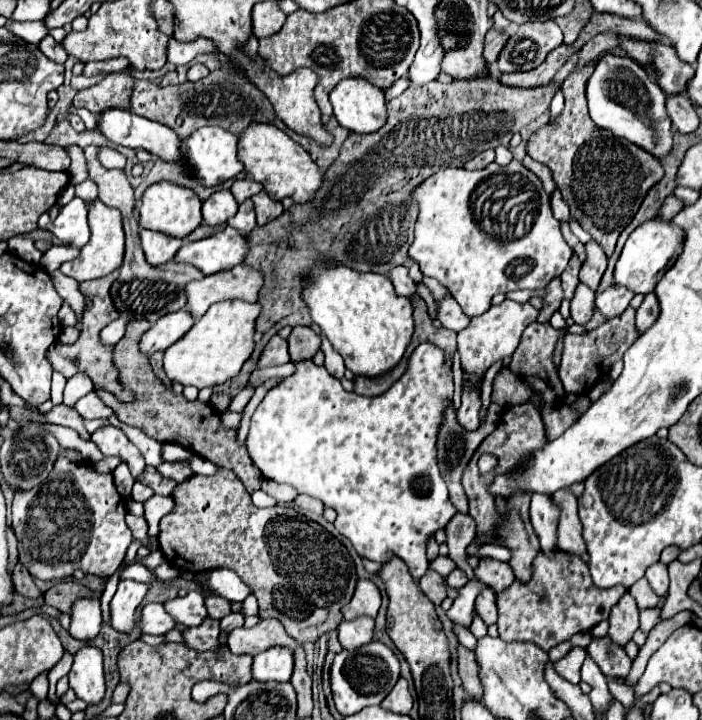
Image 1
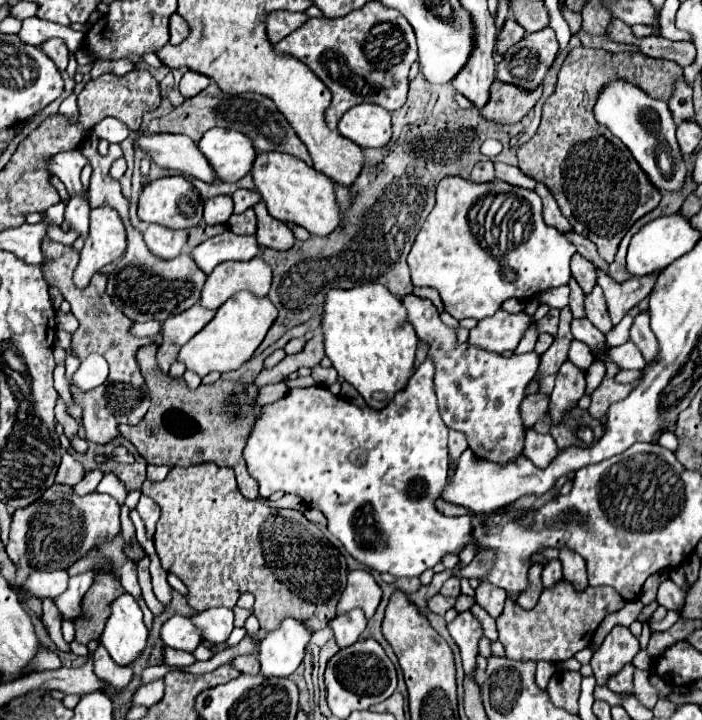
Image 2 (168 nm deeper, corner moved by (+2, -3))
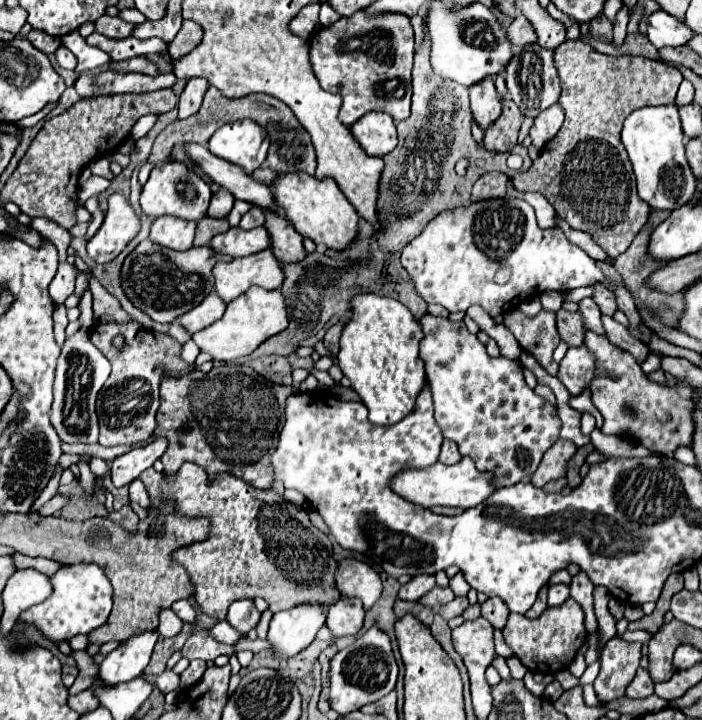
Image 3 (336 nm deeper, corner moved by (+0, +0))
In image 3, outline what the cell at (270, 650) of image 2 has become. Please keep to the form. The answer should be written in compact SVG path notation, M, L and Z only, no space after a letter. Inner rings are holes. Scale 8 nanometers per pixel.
M301 603L275 613L267 635L275 655L293 657L311 645L317 631L325 625L325 615L325 605L319 603Z

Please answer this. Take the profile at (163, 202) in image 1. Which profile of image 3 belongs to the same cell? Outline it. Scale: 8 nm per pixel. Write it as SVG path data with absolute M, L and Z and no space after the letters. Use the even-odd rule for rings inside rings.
M165 161L153 167L149 181L143 185L141 191L141 207L149 217L161 217L161 215L175 215L181 219L201 219L207 213L207 205L211 199L209 185L201 179L201 175L193 169L189 169L181 161Z

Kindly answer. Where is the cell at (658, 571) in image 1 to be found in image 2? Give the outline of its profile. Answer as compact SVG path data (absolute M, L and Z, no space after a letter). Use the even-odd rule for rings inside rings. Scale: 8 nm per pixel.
M665 580L659 584L657 590L657 602L661 606L665 606L667 610L681 610L683 602L685 602L685 594L679 586L675 586L671 580Z

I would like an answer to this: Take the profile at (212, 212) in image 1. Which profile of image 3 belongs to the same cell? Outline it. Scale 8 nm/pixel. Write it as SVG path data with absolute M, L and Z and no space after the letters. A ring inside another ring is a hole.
M219 189L217 193L213 193L211 205L207 209L207 215L217 217L217 219L227 217L227 213L233 209L233 203L235 203L235 197L227 189Z

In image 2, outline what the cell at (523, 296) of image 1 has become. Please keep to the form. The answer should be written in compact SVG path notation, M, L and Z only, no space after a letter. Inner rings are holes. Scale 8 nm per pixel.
M557 286L557 288L549 288L549 290L545 290L545 292L541 292L541 296L539 296L539 302L543 302L543 304L547 304L547 306L555 306L555 308L563 308L563 306L567 306L567 300L569 298L569 288L567 286Z

